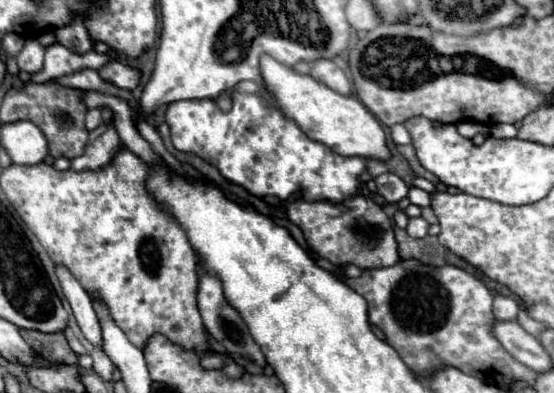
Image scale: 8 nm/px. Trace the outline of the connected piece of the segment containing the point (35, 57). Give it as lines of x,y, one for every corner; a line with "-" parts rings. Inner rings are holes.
28,40
26,46
20,50
20,54
16,56
20,70
30,74
36,74
42,70
42,60
44,60
44,48
34,40

